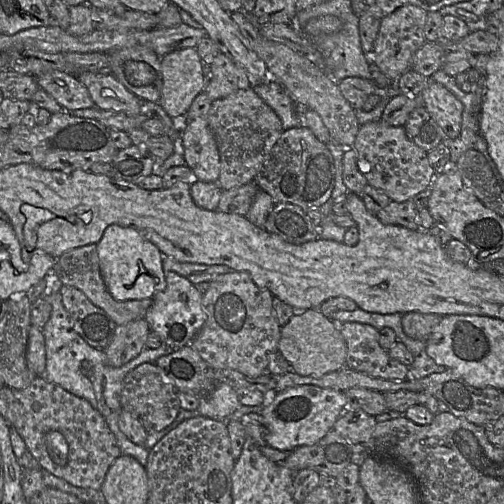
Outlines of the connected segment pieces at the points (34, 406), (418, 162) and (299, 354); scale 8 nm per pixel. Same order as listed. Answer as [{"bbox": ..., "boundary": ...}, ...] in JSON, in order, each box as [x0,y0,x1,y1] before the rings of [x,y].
[{"bbox":[6,377,121,489],"boundary":[[[36,377],[24,389],[12,389],[6,417],[44,471],[77,487],[100,489],[110,466],[121,455],[101,413],[84,398],[44,377]]]},{"bbox":[352,120,436,202],"boundary":[[[381,120],[362,125],[352,148],[357,154],[357,167],[372,187],[384,191],[392,201],[404,202],[427,189],[433,182],[436,172],[430,165],[427,152],[412,142],[403,126],[390,126]]]},{"bbox":[277,309,347,377],"boundary":[[[318,309],[297,310],[297,313],[281,327],[277,351],[289,362],[291,371],[302,376],[320,377],[347,367],[347,346],[338,323]]]}]

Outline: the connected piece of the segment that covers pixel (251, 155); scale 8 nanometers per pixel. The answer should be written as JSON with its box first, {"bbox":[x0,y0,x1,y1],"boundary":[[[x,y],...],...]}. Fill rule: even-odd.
{"bbox":[206,87,283,190],"boundary":[[[250,87],[212,101],[206,119],[218,145],[221,169],[217,183],[220,188],[231,190],[255,181],[257,172],[283,132],[278,115]]]}

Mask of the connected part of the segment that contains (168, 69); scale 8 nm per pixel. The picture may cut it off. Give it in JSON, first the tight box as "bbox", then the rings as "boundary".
{"bbox":[157,48,205,124],"boundary":[[[185,48],[161,57],[162,89],[157,102],[178,123],[186,124],[185,115],[195,97],[205,90],[204,63],[196,48]]]}

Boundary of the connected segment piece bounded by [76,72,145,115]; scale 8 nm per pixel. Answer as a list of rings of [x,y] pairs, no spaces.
[[[83,72],[76,78],[88,89],[95,107],[141,115],[142,101],[145,100],[126,89],[112,74]]]

